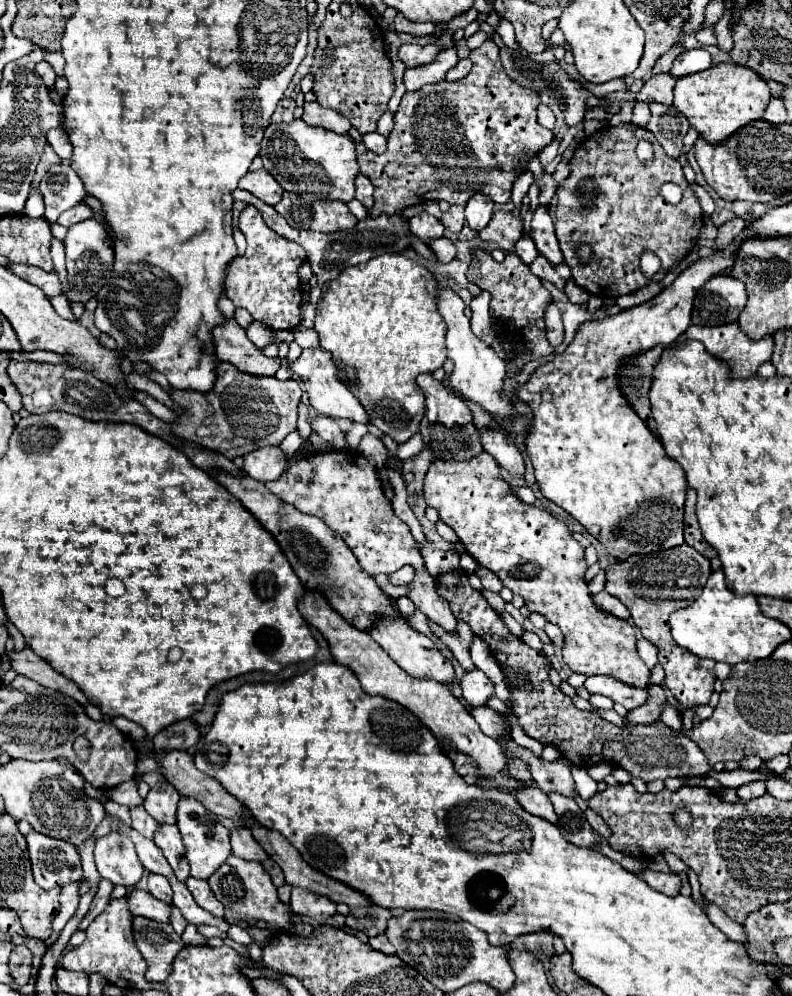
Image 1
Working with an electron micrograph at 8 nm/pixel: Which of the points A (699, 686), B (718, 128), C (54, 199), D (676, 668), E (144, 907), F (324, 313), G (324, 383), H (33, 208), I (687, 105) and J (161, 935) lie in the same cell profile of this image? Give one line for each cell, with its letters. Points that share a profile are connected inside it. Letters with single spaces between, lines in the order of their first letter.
A D
B I
C
E
F
G
H
J

